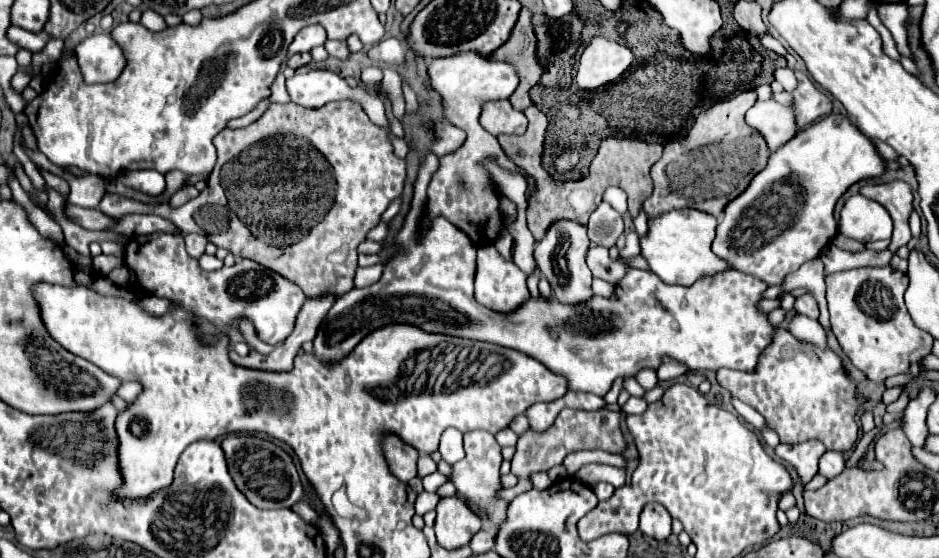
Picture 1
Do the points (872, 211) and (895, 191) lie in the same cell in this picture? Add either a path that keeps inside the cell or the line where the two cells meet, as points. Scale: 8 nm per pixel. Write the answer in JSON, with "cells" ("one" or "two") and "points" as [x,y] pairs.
{"cells":"two","points":[[859,193],[866,198],[879,202],[890,213],[893,220],[893,234],[888,240]]}

